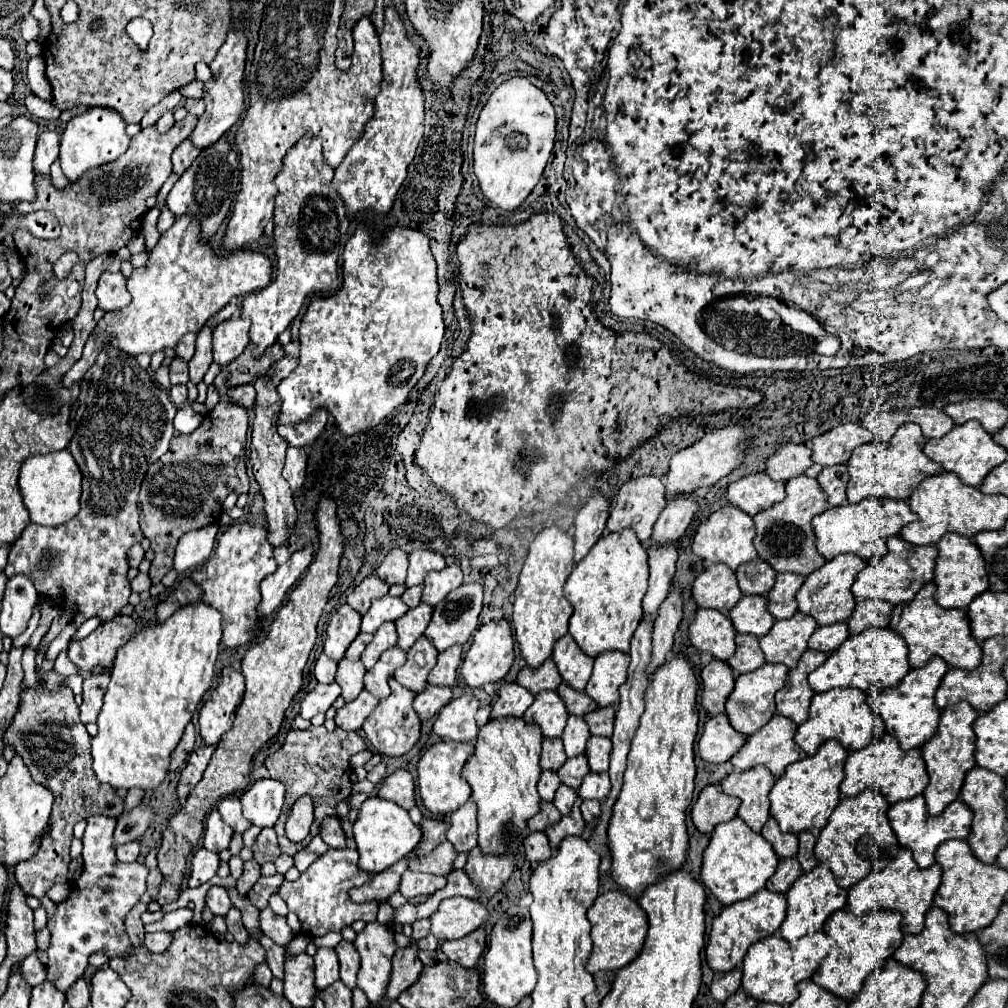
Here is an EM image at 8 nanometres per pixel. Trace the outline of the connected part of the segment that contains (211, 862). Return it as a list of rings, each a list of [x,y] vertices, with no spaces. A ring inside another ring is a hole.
[[[196,849],[196,853],[192,855],[190,861],[190,877],[188,877],[188,887],[200,887],[202,883],[210,881],[216,871],[218,871],[220,859],[216,853],[208,851],[208,849]]]

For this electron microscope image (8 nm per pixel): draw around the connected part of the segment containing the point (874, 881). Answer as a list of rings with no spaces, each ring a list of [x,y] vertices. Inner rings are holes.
[[[900,849],[898,855],[894,857],[894,861],[890,861],[890,865],[886,869],[868,875],[864,881],[860,881],[848,889],[846,911],[850,911],[852,915],[864,915],[864,913],[872,913],[878,909],[898,911],[904,917],[902,931],[908,935],[918,935],[924,929],[924,915],[932,907],[932,899],[934,899],[934,893],[940,885],[940,879],[942,879],[940,865],[934,863],[928,869],[920,869],[914,863],[910,851]]]

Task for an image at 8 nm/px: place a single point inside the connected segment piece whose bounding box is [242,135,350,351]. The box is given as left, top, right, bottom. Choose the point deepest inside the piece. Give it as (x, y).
(310, 223)

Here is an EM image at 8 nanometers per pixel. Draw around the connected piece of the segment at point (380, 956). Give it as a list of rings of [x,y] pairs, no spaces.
[[[378,921],[368,923],[354,939],[354,947],[360,953],[358,987],[366,993],[370,1003],[384,997],[392,955],[398,949],[394,943],[394,929],[390,925],[380,925]]]

